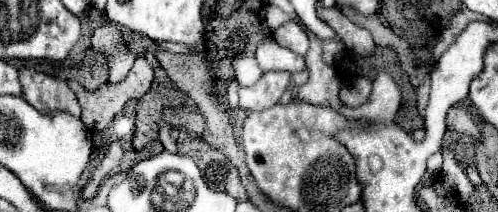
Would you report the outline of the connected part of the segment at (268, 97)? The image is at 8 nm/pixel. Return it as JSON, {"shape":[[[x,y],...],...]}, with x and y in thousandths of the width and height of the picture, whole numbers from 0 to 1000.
{"shape":[[[534,340],[510,406],[502,415],[478,415],[478,453],[482,453],[482,509],[490,519],[534,519],[542,500],[550,500],[562,453],[574,434],[578,396],[582,396],[582,340]]]}

